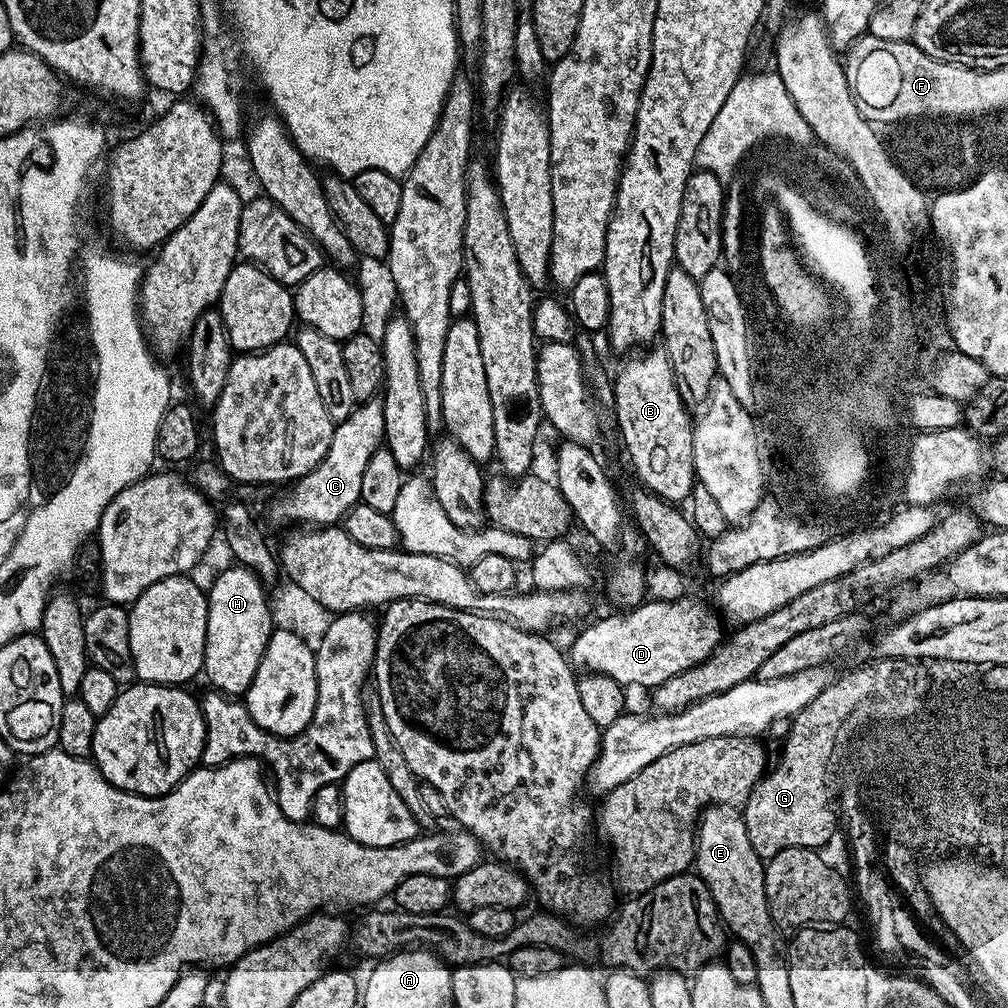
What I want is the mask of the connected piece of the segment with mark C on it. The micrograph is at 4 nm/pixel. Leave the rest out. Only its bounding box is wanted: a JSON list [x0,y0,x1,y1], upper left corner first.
[268,398,384,526]

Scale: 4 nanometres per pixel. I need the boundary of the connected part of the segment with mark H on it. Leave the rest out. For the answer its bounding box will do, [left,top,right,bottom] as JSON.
[203,566,274,698]

